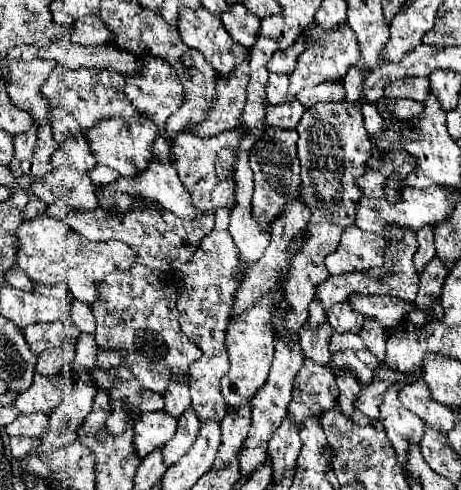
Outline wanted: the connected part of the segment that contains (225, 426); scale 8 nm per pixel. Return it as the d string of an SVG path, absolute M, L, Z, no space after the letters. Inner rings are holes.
M241 405L235 413L231 413L231 409L227 411L227 417L221 421L221 447L213 469L223 469L237 455L239 445L243 445L243 437L247 437L251 419L249 411L251 405Z

